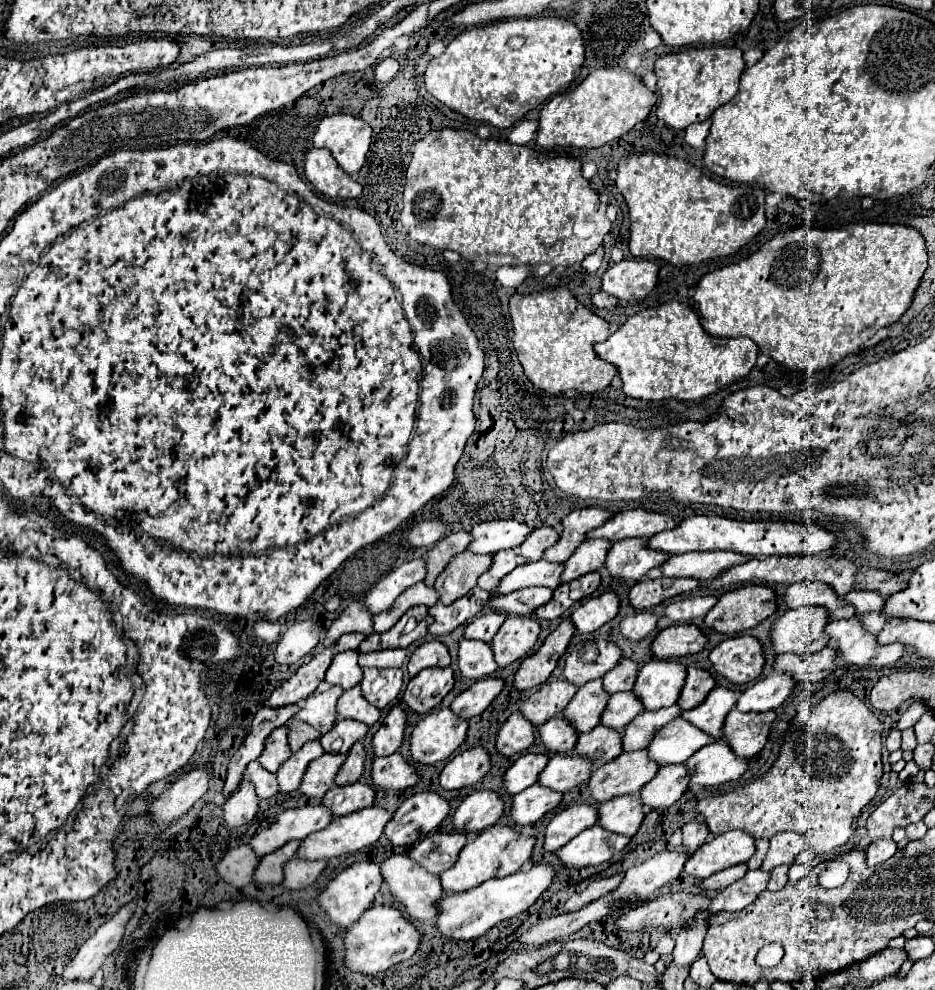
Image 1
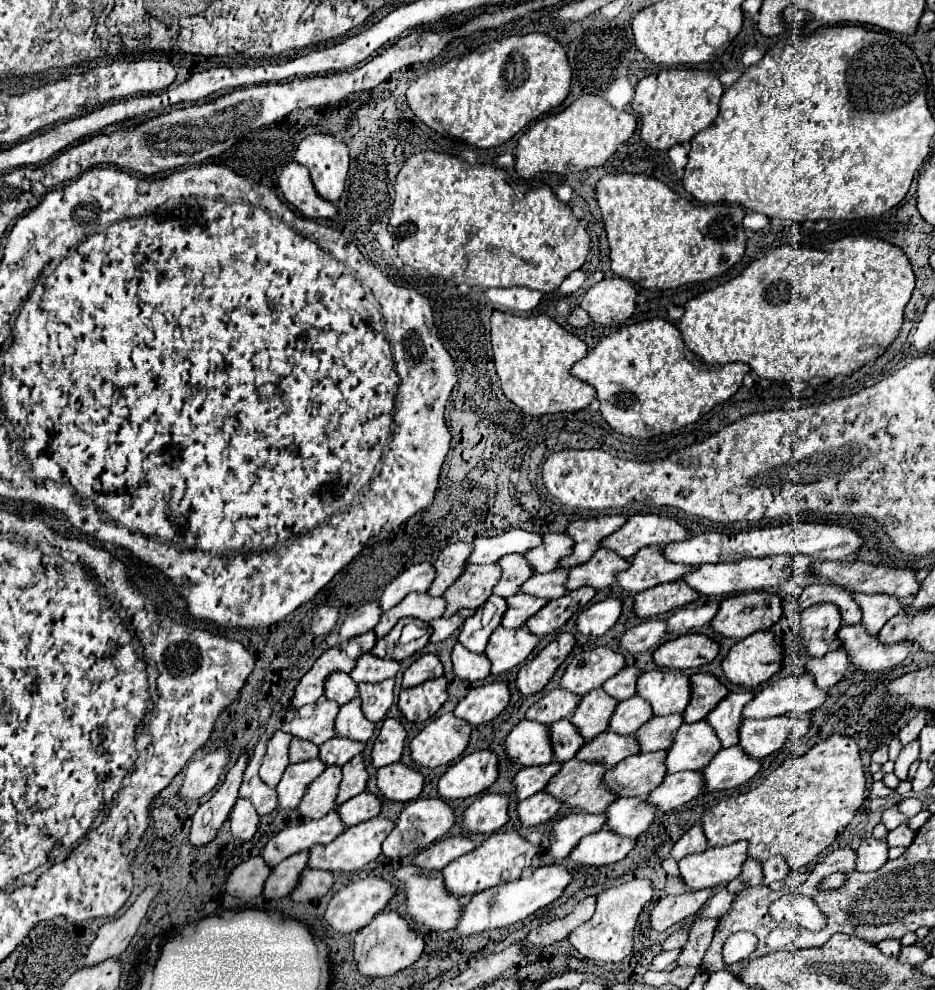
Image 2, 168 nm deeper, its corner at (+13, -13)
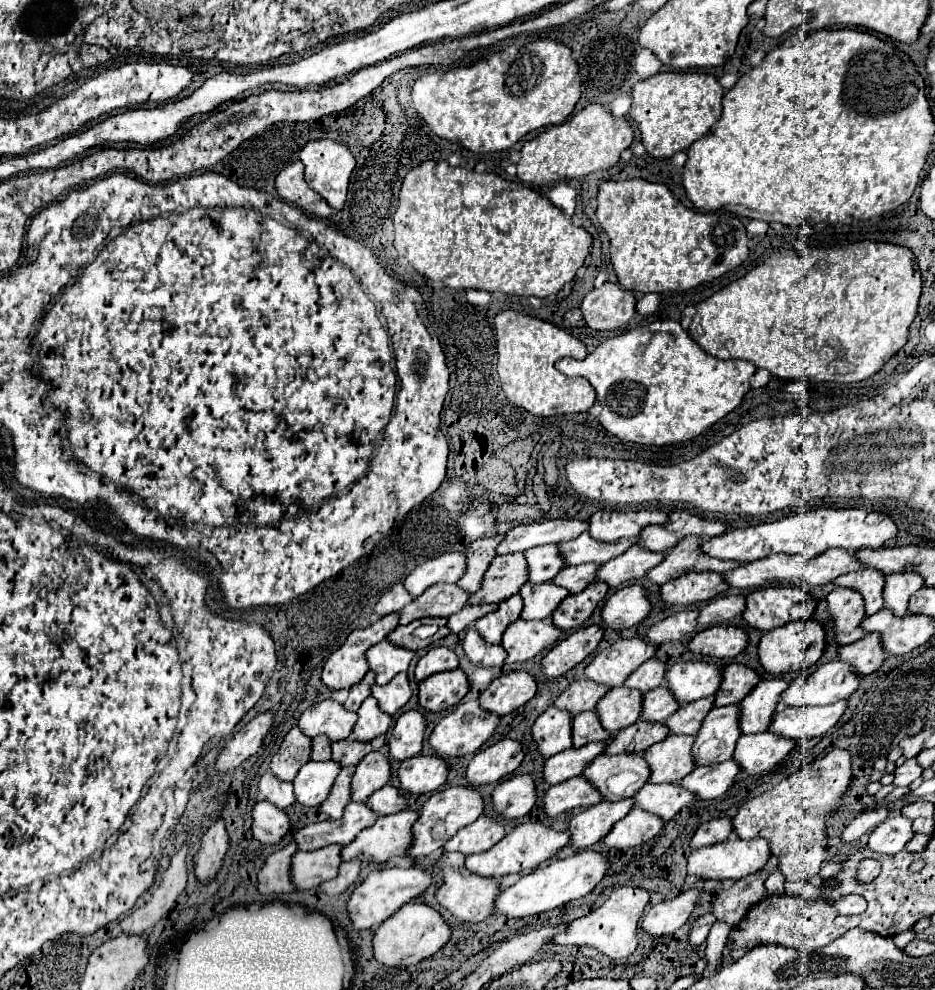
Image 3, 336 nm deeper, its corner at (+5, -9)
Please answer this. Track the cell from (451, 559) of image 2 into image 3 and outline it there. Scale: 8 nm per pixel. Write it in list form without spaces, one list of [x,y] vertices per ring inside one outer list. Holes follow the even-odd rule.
[[[499,537],[493,539],[477,539],[473,543],[467,545],[465,549],[465,573],[463,577],[457,581],[457,585],[461,585],[461,589],[475,593],[481,585],[481,577],[485,573],[485,569],[489,567],[489,561],[495,557],[495,547]]]

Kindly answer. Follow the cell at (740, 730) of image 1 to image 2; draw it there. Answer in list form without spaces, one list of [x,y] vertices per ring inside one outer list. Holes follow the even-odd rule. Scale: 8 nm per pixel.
[[[773,717],[773,719],[745,719],[739,729],[739,745],[755,759],[763,759],[781,749],[787,739],[803,737],[811,727],[811,717]]]

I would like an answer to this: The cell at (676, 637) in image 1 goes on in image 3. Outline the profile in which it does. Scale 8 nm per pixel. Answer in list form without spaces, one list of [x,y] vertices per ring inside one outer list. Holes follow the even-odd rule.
[[[717,625],[709,627],[705,631],[695,633],[695,637],[689,641],[687,649],[695,655],[709,655],[715,659],[733,659],[739,655],[747,645],[745,631],[733,627],[733,625]]]

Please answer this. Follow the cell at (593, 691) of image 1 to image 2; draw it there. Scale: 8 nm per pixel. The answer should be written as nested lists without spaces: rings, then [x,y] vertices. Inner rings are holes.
[[[603,689],[589,691],[577,705],[571,723],[579,729],[579,733],[587,741],[591,741],[599,733],[607,731],[615,707],[617,707],[617,699],[609,697]]]

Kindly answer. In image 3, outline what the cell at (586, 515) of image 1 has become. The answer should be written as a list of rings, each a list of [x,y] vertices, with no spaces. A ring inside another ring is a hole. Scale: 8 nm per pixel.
[[[597,511],[589,519],[589,533],[595,541],[615,543],[621,539],[637,537],[645,525],[661,525],[665,521],[667,513],[661,511]]]

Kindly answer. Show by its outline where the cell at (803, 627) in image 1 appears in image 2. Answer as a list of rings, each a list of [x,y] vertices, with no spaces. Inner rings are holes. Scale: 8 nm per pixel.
[[[821,603],[801,613],[801,635],[809,657],[821,657],[841,647],[837,631],[841,629],[841,613],[833,603]]]

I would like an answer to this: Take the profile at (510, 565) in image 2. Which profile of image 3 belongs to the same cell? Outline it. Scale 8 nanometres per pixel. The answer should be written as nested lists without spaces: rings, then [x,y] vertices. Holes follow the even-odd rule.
[[[543,545],[543,547],[533,547],[527,549],[525,553],[527,569],[529,569],[529,583],[545,583],[551,581],[563,567],[561,555],[557,553],[555,545]]]

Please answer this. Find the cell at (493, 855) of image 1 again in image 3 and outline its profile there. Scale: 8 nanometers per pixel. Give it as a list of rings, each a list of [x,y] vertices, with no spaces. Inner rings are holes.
[[[523,823],[513,827],[495,847],[491,847],[489,851],[483,851],[479,855],[469,855],[465,859],[465,867],[479,875],[479,877],[491,877],[491,879],[499,879],[503,875],[511,875],[511,873],[529,873],[535,867],[539,867],[541,863],[549,861],[559,849],[563,849],[569,843],[569,833],[557,833],[551,827],[543,825],[543,823]]]

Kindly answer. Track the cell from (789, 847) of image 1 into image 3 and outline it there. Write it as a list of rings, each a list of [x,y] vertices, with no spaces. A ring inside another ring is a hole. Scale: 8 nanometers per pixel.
[[[773,871],[773,873],[767,877],[767,881],[765,881],[765,889],[767,889],[769,895],[773,895],[773,893],[783,893],[783,883],[785,883],[783,873],[781,873],[781,871]]]

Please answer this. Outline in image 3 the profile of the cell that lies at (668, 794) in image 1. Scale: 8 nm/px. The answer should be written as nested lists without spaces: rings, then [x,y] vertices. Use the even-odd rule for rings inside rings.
[[[723,761],[717,765],[707,767],[695,767],[687,777],[681,779],[681,787],[691,791],[699,801],[713,799],[723,795],[731,785],[735,775],[739,773],[739,767],[735,761]]]

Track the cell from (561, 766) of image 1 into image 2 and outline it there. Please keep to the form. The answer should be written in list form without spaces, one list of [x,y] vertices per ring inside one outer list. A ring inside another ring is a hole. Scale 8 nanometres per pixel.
[[[571,759],[561,767],[553,781],[547,783],[545,791],[553,793],[567,807],[605,813],[605,809],[617,799],[617,793],[607,791],[607,785],[603,783],[605,771],[605,765]]]

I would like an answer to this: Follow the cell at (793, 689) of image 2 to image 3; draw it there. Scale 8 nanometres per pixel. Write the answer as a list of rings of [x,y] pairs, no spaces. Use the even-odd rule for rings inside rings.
[[[829,661],[819,665],[815,673],[791,681],[781,693],[779,703],[787,707],[805,705],[831,705],[847,699],[859,685],[859,677],[853,673],[849,663]]]

